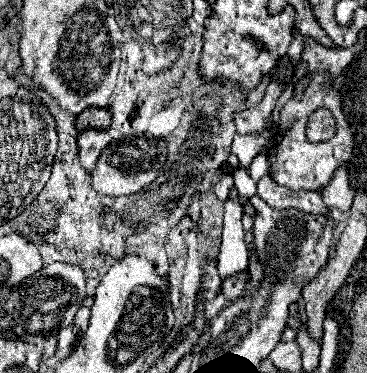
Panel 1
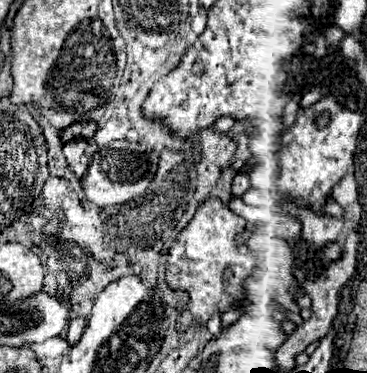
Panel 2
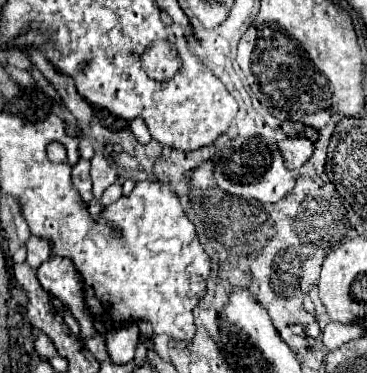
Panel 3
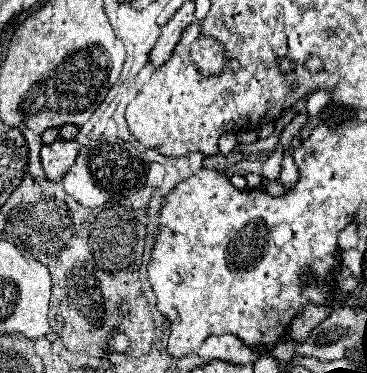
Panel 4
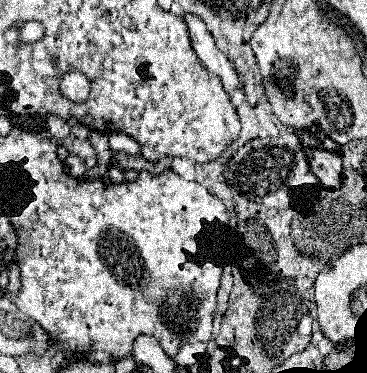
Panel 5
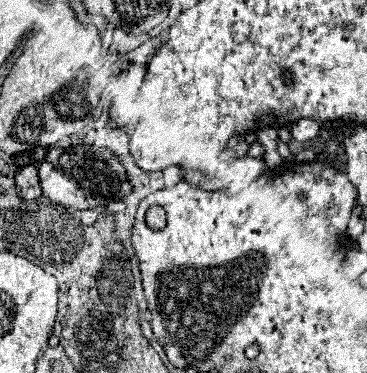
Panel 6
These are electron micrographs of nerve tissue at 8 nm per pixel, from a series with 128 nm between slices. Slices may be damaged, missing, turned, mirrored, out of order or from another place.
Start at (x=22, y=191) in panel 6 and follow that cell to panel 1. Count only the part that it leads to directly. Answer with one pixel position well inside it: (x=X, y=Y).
(x=92, y=142)

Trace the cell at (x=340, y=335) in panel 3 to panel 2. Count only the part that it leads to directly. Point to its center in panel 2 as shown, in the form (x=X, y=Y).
(x=56, y=347)

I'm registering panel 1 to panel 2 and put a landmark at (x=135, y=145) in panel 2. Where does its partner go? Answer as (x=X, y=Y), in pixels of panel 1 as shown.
(x=136, y=139)

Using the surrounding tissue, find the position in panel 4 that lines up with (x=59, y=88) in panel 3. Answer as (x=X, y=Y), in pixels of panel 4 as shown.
(x=307, y=88)

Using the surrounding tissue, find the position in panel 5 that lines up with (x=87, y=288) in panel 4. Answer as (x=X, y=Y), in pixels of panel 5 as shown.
(x=279, y=288)

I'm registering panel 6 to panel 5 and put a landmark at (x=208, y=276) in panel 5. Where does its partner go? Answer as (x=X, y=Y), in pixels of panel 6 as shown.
(x=163, y=281)

